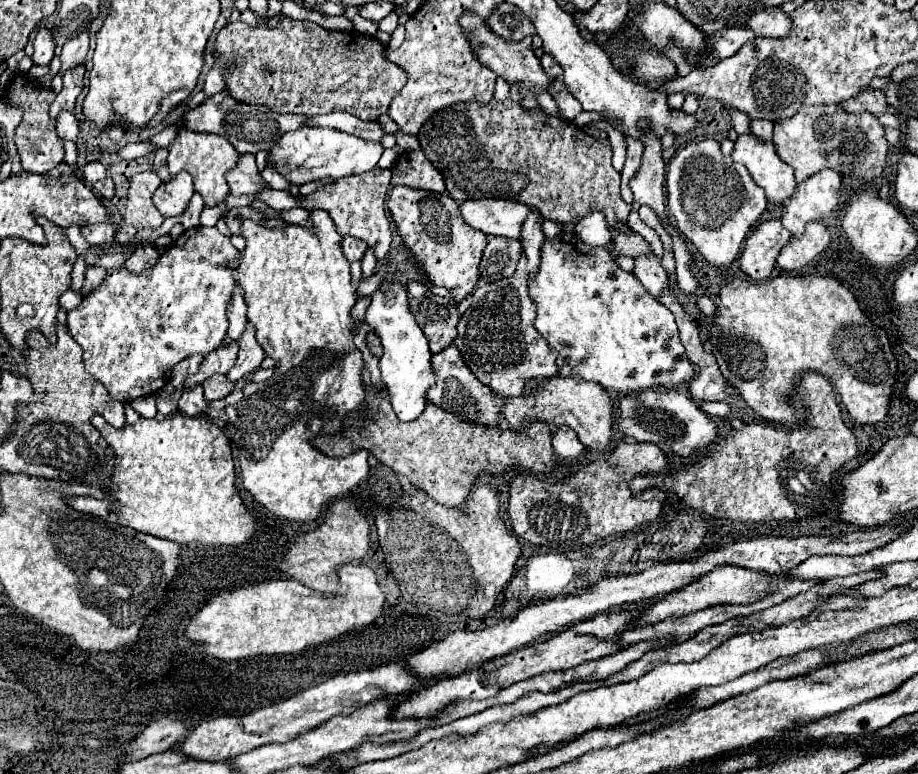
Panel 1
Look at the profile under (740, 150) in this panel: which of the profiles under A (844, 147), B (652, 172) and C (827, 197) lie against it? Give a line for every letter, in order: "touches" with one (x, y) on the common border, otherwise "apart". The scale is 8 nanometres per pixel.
A: touches (785, 161)
B: apart
C: touches (792, 195)

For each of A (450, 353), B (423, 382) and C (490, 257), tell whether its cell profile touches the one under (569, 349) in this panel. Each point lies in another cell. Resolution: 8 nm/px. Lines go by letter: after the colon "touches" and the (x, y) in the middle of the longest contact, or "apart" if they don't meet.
A: apart
B: apart
C: apart

